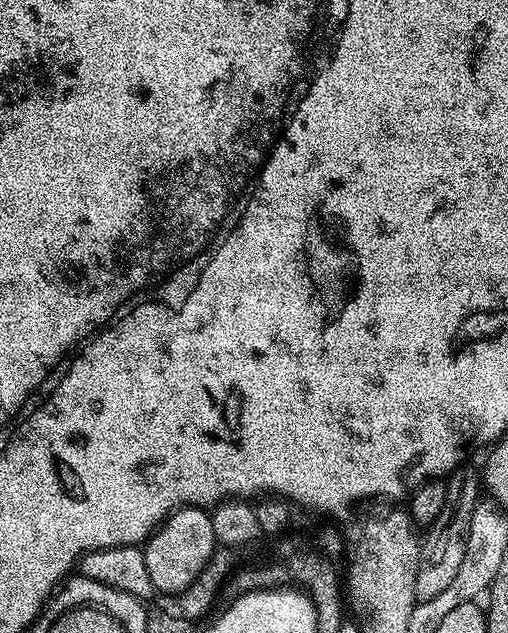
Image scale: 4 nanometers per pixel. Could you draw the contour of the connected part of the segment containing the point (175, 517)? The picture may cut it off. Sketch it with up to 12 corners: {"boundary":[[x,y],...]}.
{"boundary":[[210,512],[170,513],[142,553],[158,594],[196,582],[218,539]]}

